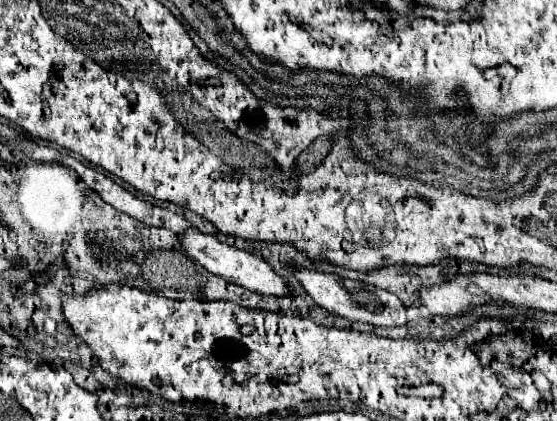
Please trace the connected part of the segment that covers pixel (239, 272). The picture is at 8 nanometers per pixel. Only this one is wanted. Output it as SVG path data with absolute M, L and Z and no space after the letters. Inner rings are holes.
M189 229L185 235L179 235L179 241L183 243L183 247L185 247L185 251L187 251L187 255L191 259L195 259L199 265L203 265L209 273L219 275L219 277L223 277L225 281L229 281L233 285L245 287L249 291L257 291L261 295L275 295L275 297L291 295L289 283L283 277L279 277L271 269L271 265L267 261L263 261L261 257L255 257L249 251L241 251L241 249L235 249L235 247L229 247L227 243L217 241L213 235L205 235L205 233L197 231L197 229Z

